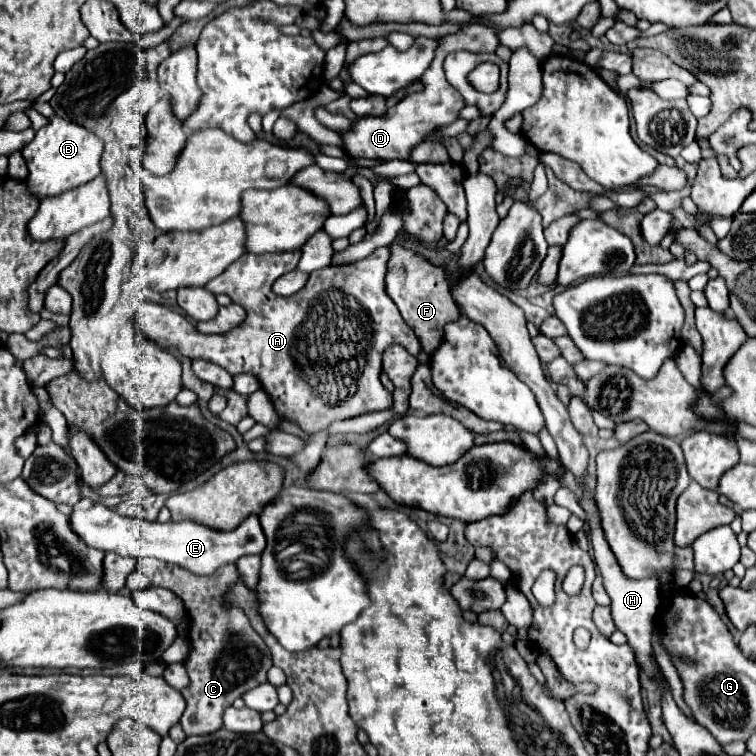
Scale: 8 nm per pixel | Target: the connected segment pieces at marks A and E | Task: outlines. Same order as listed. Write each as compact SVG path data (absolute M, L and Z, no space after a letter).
M378 247L368 257L348 265L330 265L320 271L314 271L306 287L302 287L296 295L290 297L274 295L272 293L274 281L283 274L295 270L300 257L300 250L264 255L246 253L234 263L230 263L230 267L222 275L218 275L206 285L206 289L212 291L214 295L230 295L230 299L234 303L240 303L248 313L246 321L234 327L234 331L228 331L226 335L202 335L196 331L192 323L188 323L186 317L156 303L144 303L136 313L136 323L142 335L146 335L148 339L156 341L162 347L164 345L176 347L182 355L190 359L212 361L224 367L232 375L236 373L256 375L262 389L270 395L270 401L278 417L296 423L304 433L312 435L328 429L334 421L390 409L394 399L380 383L382 353L386 351L386 347L400 343L414 357L418 357L422 353L422 345L416 339L412 327L400 315L390 295L386 293L386 273L390 259L388 247Z
M80 499L74 505L74 513L70 517L70 523L90 547L98 547L102 551L114 551L118 555L130 555L130 557L156 557L170 563L176 563L196 575L212 575L218 567L224 567L228 563L236 563L244 555L260 555L266 547L266 535L260 527L258 515L248 515L234 531L218 531L212 527L206 527L202 523L196 523L192 519L182 521L144 521L134 517L122 517L108 507L94 503L92 499Z

